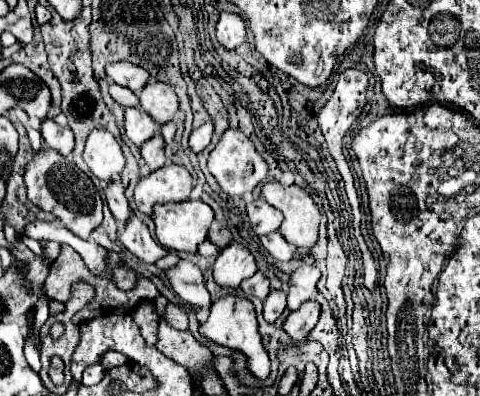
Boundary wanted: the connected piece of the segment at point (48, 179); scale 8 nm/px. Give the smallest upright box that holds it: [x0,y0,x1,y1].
[24,148,102,240]

